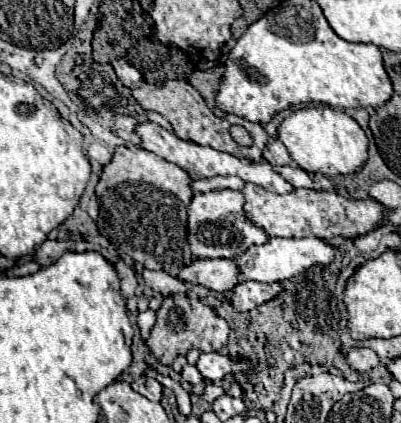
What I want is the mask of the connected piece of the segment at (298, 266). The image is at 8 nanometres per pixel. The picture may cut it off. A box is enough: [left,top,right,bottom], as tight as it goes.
[235,237,339,283]

